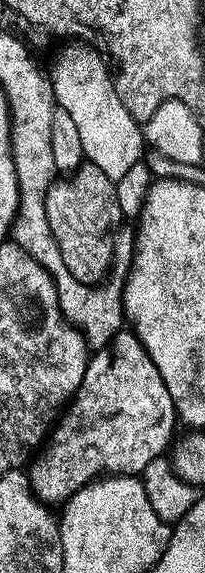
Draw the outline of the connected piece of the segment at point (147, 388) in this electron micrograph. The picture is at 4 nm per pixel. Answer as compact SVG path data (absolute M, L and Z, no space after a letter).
M118 331L108 340L106 345L99 346L99 348L89 356L86 375L82 375L82 383L76 388L76 396L72 398L63 416L55 422L54 428L51 430L50 436L43 446L43 449L45 449L44 454L40 457L40 461L33 460L31 462L31 465L33 464L32 469L29 468L27 474L28 484L32 486L32 494L36 496L39 501L56 507L67 501L69 497L73 497L79 489L86 487L91 481L97 480L101 475L140 475L148 463L153 462L154 459L165 456L165 454L169 452L170 446L174 441L172 432L174 432L175 429L178 429L178 418L176 408L174 407L174 399L170 399L170 391L166 391L166 383L162 379L158 367L154 367L154 359L150 359L146 347L142 347L142 343L136 337L135 333L131 331L125 331L125 333L124 331Z

